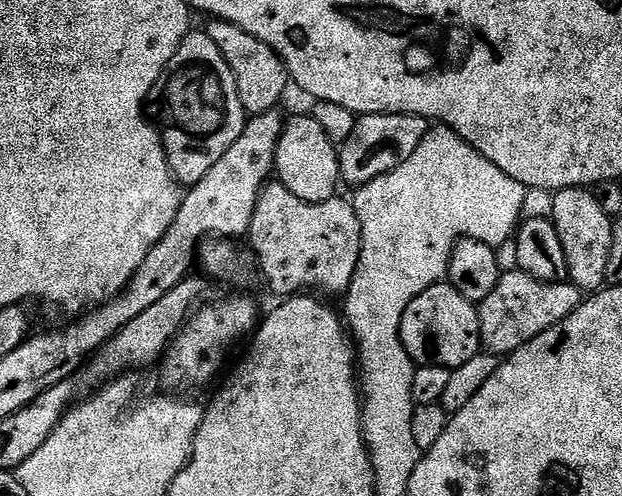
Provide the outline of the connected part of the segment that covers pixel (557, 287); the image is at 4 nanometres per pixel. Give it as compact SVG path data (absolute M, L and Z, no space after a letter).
M505 272L493 293L480 303L480 342L491 355L506 358L514 350L526 346L538 334L558 326L582 302L582 293L571 282L547 284L530 274Z

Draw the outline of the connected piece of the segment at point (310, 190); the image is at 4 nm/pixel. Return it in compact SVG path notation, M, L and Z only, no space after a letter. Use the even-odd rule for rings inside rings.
M310 114L296 116L287 121L276 147L275 175L279 183L290 190L302 202L321 204L337 195L336 187L341 187L340 153L337 145L326 138L326 130L318 126L318 122ZM280 175L280 176L279 176Z

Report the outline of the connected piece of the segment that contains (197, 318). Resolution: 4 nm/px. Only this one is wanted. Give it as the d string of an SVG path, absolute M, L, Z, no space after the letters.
M216 300L205 303L181 328L168 345L163 357L164 376L172 388L192 388L196 383L208 384L220 372L228 351L240 339L251 337L258 327L256 304L252 300Z

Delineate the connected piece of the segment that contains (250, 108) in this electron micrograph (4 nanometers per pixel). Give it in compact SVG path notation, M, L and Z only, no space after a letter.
M212 20L209 25L206 28L207 34L214 42L214 46L218 46L218 50L222 50L222 58L226 58L226 62L234 74L238 86L238 98L242 98L245 113L249 117L254 117L273 111L279 105L276 103L283 98L284 91L290 88L288 69L280 61L278 54L274 50L270 50L270 46L266 46L266 42L262 42L254 34L246 34L246 30L242 30L230 22Z

